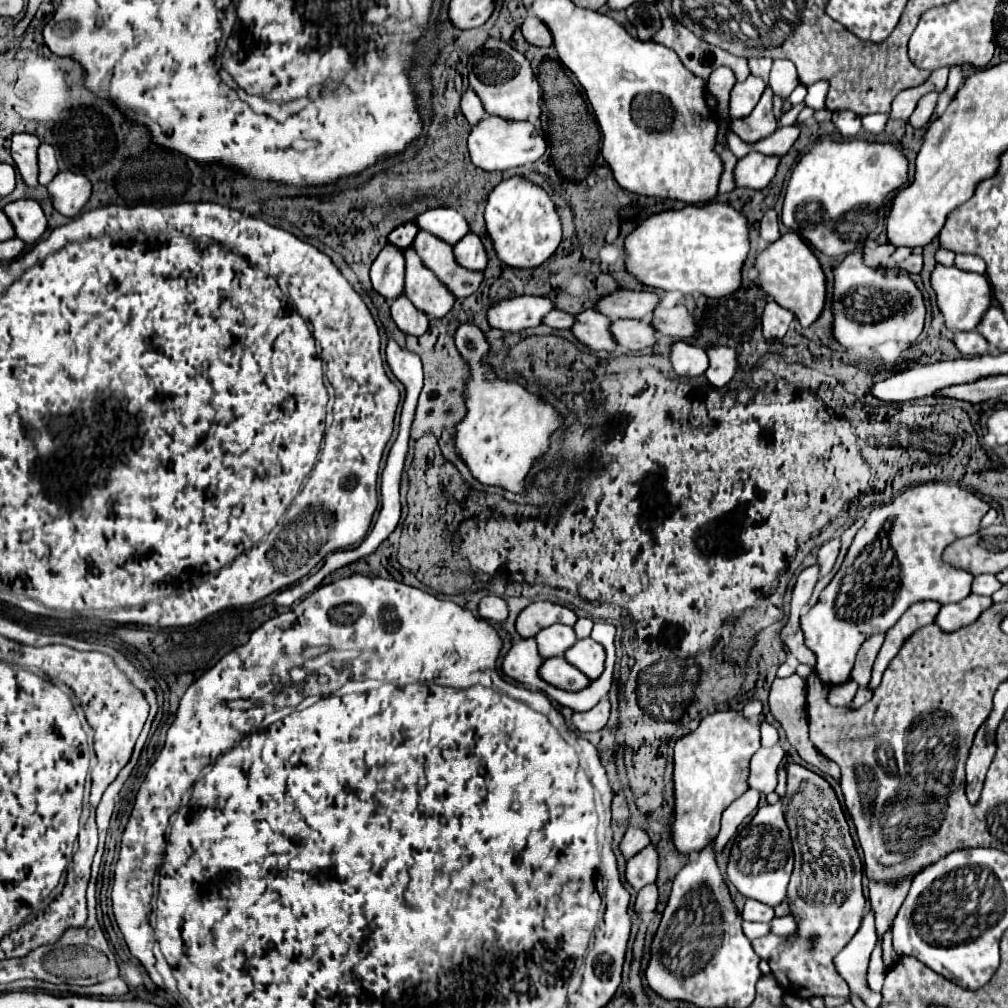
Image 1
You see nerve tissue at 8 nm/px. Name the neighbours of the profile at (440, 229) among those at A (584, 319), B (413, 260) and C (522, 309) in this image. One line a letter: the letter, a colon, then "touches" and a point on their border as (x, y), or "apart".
A: apart
B: apart
C: apart

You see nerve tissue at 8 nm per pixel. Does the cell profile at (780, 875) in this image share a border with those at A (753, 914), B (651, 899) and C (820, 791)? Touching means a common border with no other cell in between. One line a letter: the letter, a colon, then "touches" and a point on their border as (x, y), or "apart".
A: touches (761, 902)
B: apart
C: touches (791, 846)

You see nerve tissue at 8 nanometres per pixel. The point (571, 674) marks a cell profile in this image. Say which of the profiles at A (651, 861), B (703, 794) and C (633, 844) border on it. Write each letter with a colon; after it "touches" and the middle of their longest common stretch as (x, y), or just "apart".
A: apart
B: apart
C: apart

